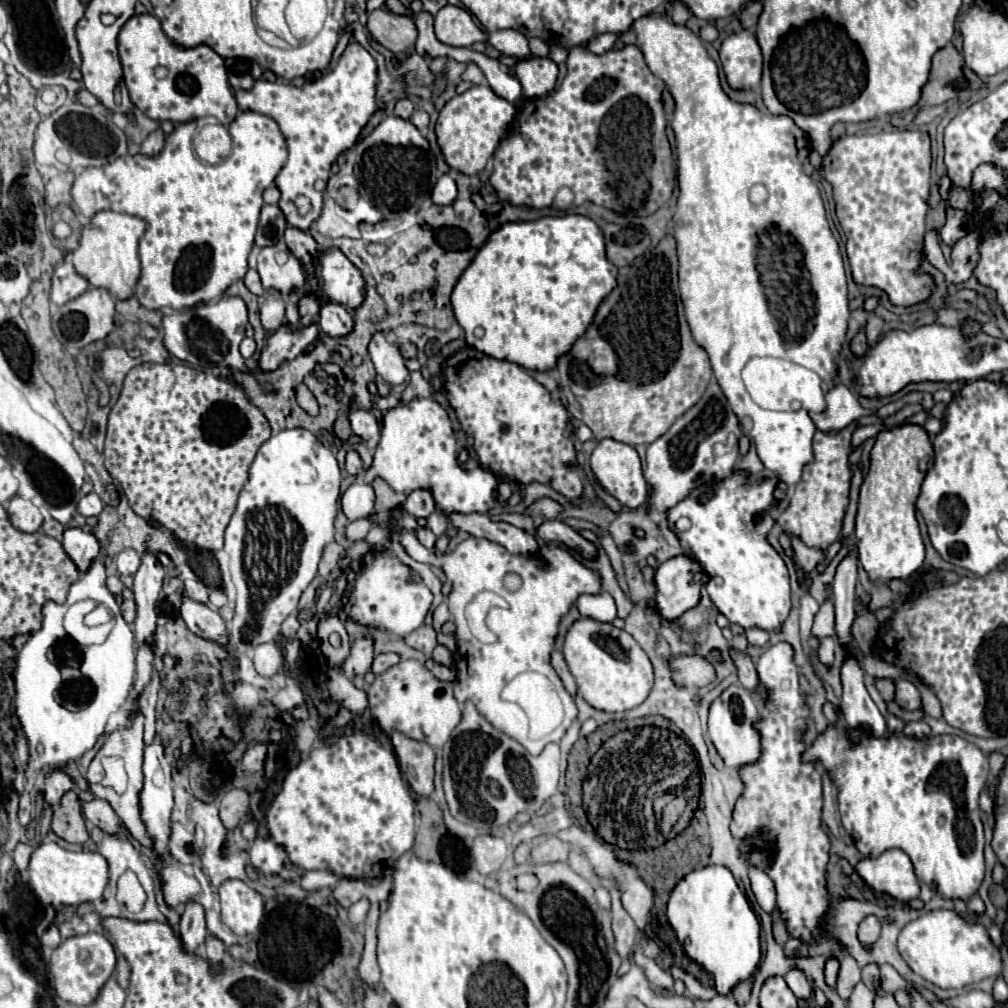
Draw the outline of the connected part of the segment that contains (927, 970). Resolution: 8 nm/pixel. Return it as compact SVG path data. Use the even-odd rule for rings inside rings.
M935 909L909 921L897 939L897 949L913 973L941 989L963 989L985 977L1001 975L1001 955L985 925L967 921L955 909Z

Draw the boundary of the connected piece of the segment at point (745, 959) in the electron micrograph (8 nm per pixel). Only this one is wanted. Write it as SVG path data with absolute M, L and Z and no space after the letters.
M707 865L681 879L667 903L667 917L687 955L713 975L717 993L727 995L739 981L755 973L761 961L761 925L729 869Z

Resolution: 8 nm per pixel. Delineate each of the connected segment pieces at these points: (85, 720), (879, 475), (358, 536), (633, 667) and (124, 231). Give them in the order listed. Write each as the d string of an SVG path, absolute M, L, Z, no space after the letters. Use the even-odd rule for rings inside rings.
M99 555L91 567L71 585L67 599L63 603L49 601L43 607L43 625L29 641L19 649L17 669L15 669L15 707L23 731L29 739L29 777L39 773L49 765L63 765L69 761L79 761L85 751L89 751L99 735L103 735L107 719L115 713L129 697L135 681L135 651L133 651L133 631L121 617L115 597L105 585L107 573L103 555ZM95 599L103 607L111 609L117 617L113 631L103 643L103 659L97 659L95 647L77 647L77 643L63 631L65 611L81 601Z
M917 425L883 431L871 451L871 467L863 479L855 521L855 549L859 565L871 581L909 579L919 573L925 547L915 519L915 501L925 473L933 465L933 447L927 433Z
M369 515L366 518L350 522L346 527L346 536L352 542L362 540L368 534L368 529L375 524L376 516Z
M591 617L577 619L563 643L563 655L573 673L579 693L585 701L601 711L627 711L645 701L653 685L653 665L637 641L623 629L611 623L601 623Z
M101 211L97 213L81 233L79 247L71 253L75 269L87 277L93 287L107 289L115 299L127 299L133 295L133 287L139 279L141 265L139 265L139 237L145 231L145 221L127 213L115 211Z

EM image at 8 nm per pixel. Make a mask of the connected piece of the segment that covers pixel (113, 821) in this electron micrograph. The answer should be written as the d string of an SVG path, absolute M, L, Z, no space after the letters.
M93 799L83 803L83 817L87 830L90 832L91 827L99 827L107 835L119 835L121 833L121 819L117 819L117 813L105 803L103 799Z

